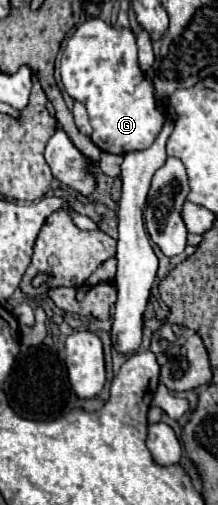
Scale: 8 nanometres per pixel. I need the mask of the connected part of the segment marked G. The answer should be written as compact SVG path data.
M99 17L87 19L67 41L61 57L61 81L73 101L85 105L93 135L91 141L107 153L147 149L163 127L163 113L155 107L151 81L137 65L137 45L131 29L117 29Z

